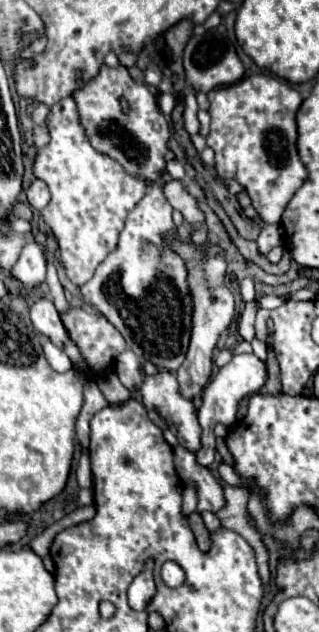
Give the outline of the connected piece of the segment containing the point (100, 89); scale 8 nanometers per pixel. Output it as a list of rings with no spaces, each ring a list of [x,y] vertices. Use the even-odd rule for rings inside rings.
[[[102,64],[92,80],[72,92],[72,100],[76,102],[80,124],[94,150],[120,162],[124,172],[134,178],[144,178],[148,184],[160,182],[170,126],[158,108],[156,94],[146,84],[134,82],[124,66],[110,68]],[[122,100],[128,102],[128,112],[122,110]]]

